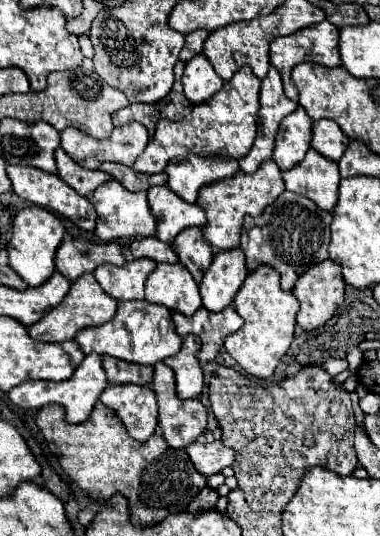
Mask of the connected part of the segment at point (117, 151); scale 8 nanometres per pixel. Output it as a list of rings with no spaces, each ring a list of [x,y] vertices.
[[[126,124],[126,126],[120,126],[120,128],[114,128],[112,136],[106,138],[106,140],[96,140],[96,138],[90,138],[88,134],[76,130],[76,128],[66,128],[62,132],[62,144],[60,146],[82,168],[96,170],[102,162],[118,162],[118,164],[132,166],[134,160],[146,148],[146,144],[148,144],[148,130],[142,124]]]

